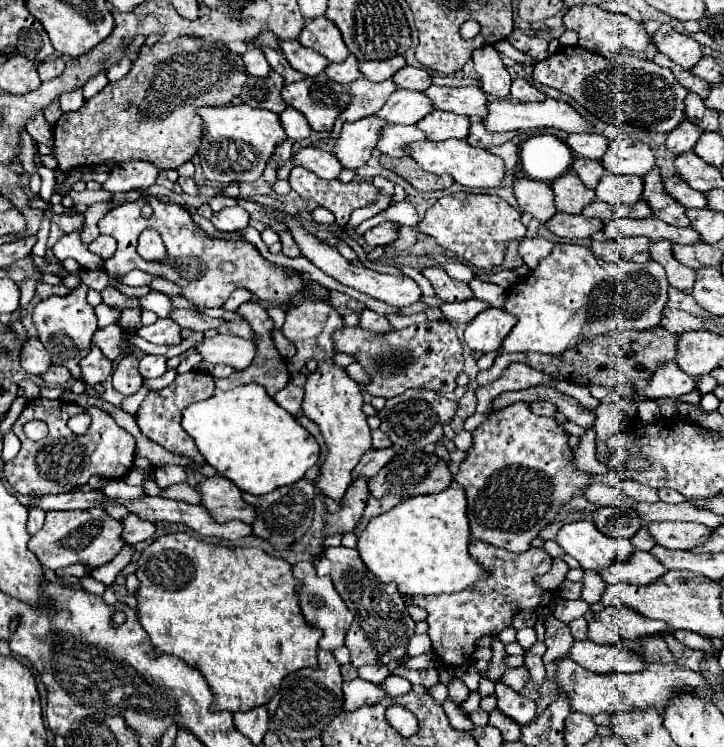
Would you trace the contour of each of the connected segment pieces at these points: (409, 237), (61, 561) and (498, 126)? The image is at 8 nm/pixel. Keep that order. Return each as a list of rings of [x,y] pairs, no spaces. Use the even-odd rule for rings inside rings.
[[[456,192],[440,198],[434,206],[430,206],[418,226],[402,226],[398,232],[398,242],[394,242],[392,246],[396,250],[408,250],[416,242],[418,232],[432,236],[444,250],[450,250],[466,262],[474,264],[478,270],[488,272],[494,266],[502,264],[504,250],[510,240],[520,240],[526,236],[526,226],[520,222],[520,212],[498,196]]]
[[[102,508],[74,510],[74,512],[50,510],[46,512],[46,522],[42,530],[38,530],[30,538],[28,548],[36,554],[40,564],[44,564],[50,570],[58,570],[70,564],[84,564],[90,568],[98,568],[108,564],[122,550],[120,532],[122,524],[110,518]]]
[[[546,98],[544,102],[508,102],[508,100],[496,100],[496,102],[488,102],[488,114],[484,118],[480,118],[480,122],[484,124],[486,130],[490,132],[510,132],[510,130],[532,130],[532,128],[558,128],[564,130],[568,134],[576,134],[576,132],[592,132],[590,124],[566,102],[560,100],[552,100]]]

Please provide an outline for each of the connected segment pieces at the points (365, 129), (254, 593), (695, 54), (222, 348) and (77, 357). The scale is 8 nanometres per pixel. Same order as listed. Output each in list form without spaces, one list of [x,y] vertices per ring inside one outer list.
[[[372,116],[344,124],[332,148],[332,154],[340,160],[342,168],[356,170],[362,164],[366,164],[370,152],[374,150],[374,142],[378,140],[378,130],[386,124],[388,122],[382,122],[380,118],[372,118]]]
[[[176,532],[156,538],[140,552],[136,564],[136,576],[140,580],[136,590],[138,622],[148,632],[154,646],[150,656],[174,654],[196,668],[214,694],[212,710],[242,712],[266,704],[278,692],[286,674],[316,666],[318,638],[322,634],[320,630],[310,630],[306,622],[302,622],[302,612],[298,612],[294,594],[296,580],[286,560],[268,556],[258,548],[210,544],[190,534]]]
[[[662,24],[654,32],[652,42],[658,48],[658,52],[666,54],[670,60],[680,64],[684,70],[692,70],[696,62],[702,58],[702,46],[694,38],[670,28],[670,24]]]
[[[216,334],[214,338],[204,338],[194,348],[204,362],[230,364],[236,370],[244,370],[256,356],[254,342],[238,336],[224,336],[224,334]]]
[[[81,282],[80,286],[70,296],[66,296],[66,298],[50,296],[46,300],[40,300],[36,304],[36,308],[34,308],[34,314],[32,314],[34,326],[38,330],[38,338],[44,344],[44,348],[48,350],[48,354],[50,354],[50,362],[68,368],[70,376],[74,380],[82,378],[80,370],[78,370],[78,362],[90,352],[90,344],[92,344],[90,340],[92,340],[92,334],[98,328],[98,324],[96,324],[98,320],[96,320],[94,308],[86,302],[88,289]]]

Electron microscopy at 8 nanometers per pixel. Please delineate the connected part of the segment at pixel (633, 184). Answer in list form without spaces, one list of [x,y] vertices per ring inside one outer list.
[[[604,174],[596,186],[596,198],[608,204],[632,204],[642,196],[640,176]]]

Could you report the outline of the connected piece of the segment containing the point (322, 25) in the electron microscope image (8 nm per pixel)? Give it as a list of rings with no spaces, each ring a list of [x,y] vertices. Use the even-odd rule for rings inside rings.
[[[324,16],[310,20],[304,26],[304,30],[298,36],[298,42],[306,48],[316,50],[330,62],[344,62],[346,56],[350,54],[346,50],[346,44],[342,42],[342,34],[338,34],[338,28],[334,26],[334,22],[330,22]]]

